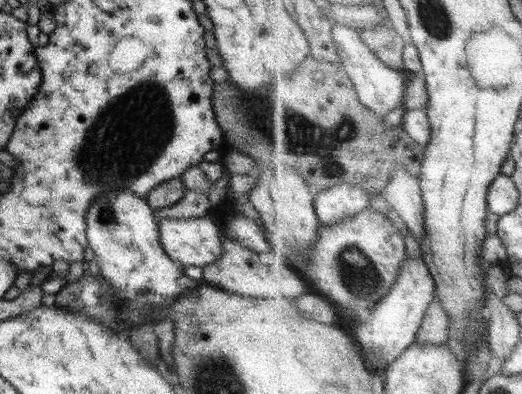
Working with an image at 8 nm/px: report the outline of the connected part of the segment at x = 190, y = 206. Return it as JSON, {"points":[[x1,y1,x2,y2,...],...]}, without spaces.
{"points":[[189,189,184,194,184,197,173,206,156,210,156,218,158,221,165,217,201,218,202,216,206,216,210,208,208,194]]}

